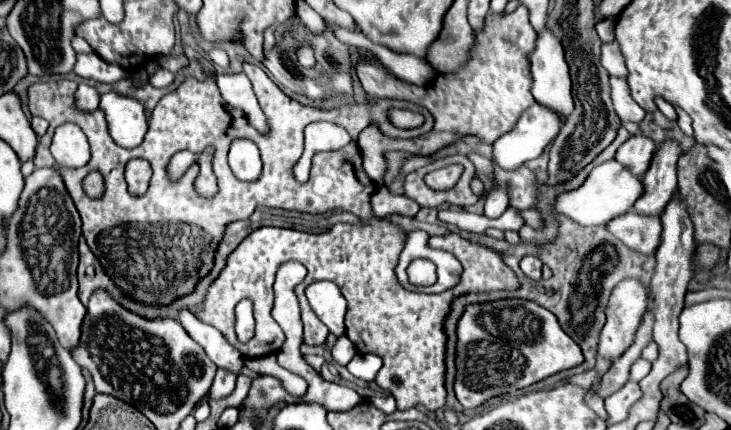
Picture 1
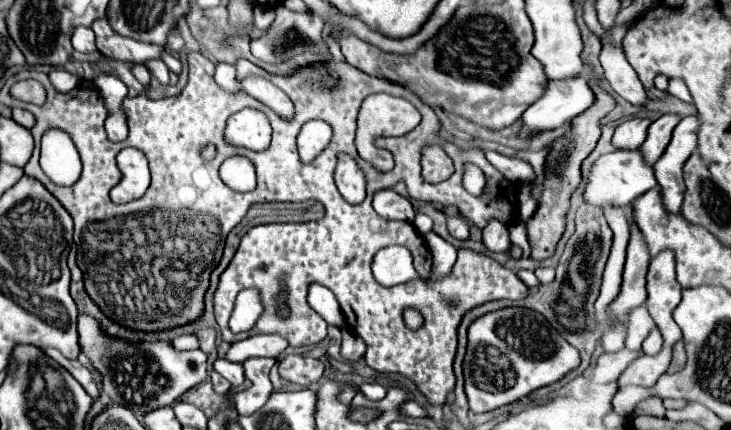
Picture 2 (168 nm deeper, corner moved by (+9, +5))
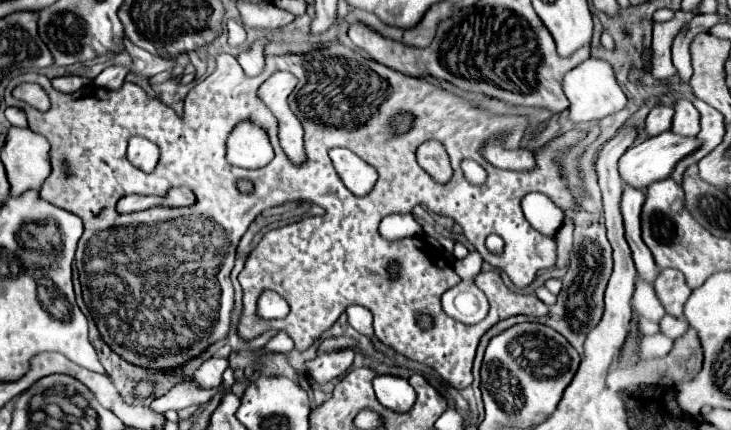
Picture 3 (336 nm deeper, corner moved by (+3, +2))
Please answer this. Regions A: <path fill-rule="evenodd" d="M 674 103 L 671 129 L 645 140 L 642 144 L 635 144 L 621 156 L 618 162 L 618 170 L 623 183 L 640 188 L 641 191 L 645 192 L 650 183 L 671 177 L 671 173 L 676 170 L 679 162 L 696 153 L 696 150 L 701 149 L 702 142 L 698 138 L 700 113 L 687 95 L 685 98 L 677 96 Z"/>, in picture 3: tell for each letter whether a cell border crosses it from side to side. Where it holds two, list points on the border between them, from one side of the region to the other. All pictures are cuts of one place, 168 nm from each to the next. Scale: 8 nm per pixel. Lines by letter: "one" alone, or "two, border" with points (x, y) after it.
A: two, border (670, 129), (675, 133), (697, 137)

